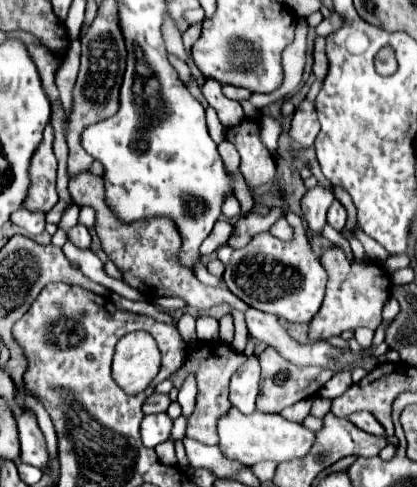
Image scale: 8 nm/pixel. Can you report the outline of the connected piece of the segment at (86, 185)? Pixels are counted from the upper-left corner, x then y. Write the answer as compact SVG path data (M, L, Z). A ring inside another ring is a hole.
M79 174L79 178L69 180L69 192L75 200L77 206L93 206L97 210L97 236L101 240L101 246L105 254L109 256L111 262L123 272L123 280L143 292L145 296L151 298L177 297L183 298L188 306L199 310L207 310L227 302L231 307L245 312L248 305L241 299L237 298L225 288L211 288L201 284L191 270L179 264L179 248L181 248L181 234L175 226L175 222L167 216L159 218L145 218L145 220L135 220L135 222L121 222L111 208L105 202L105 184L101 176L89 174Z

